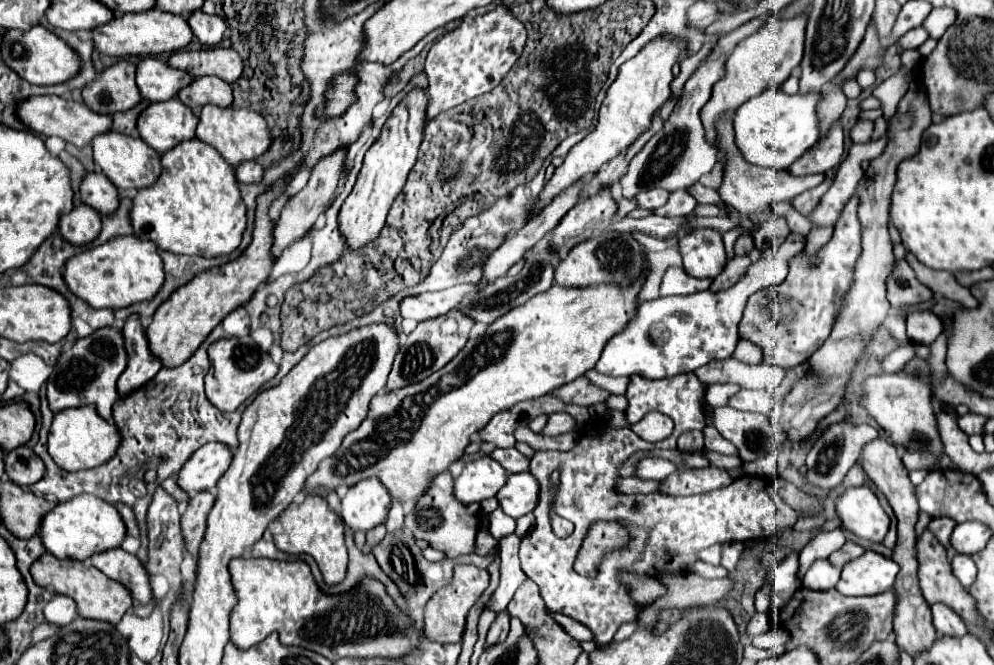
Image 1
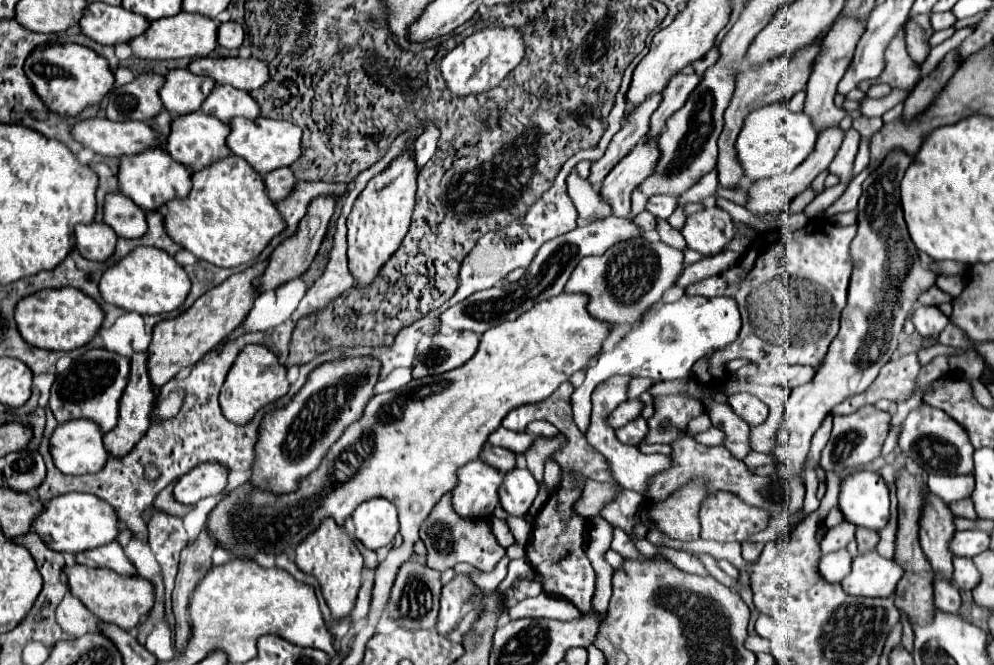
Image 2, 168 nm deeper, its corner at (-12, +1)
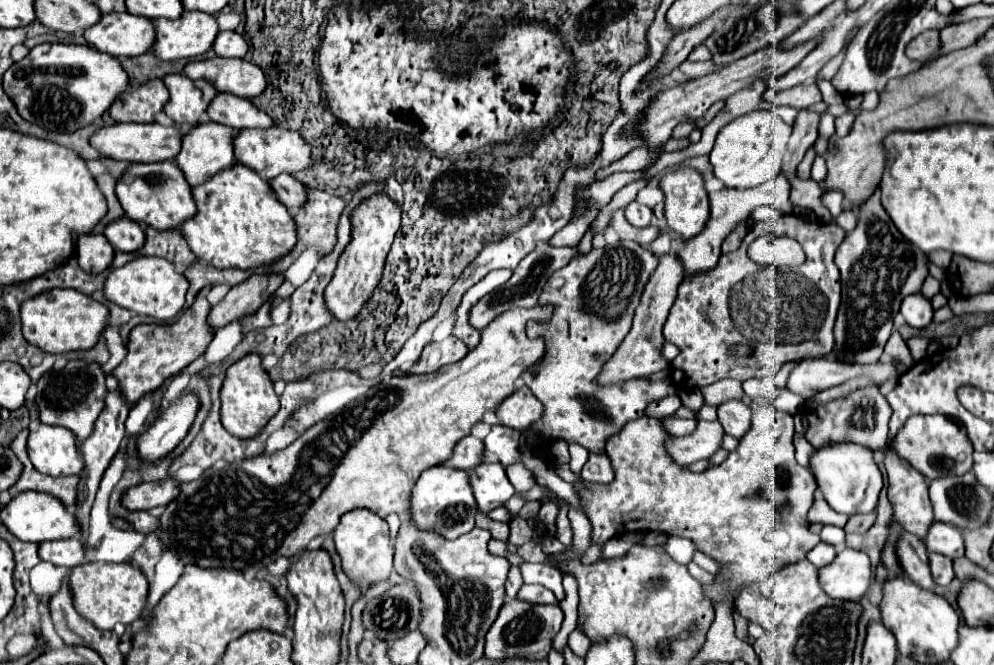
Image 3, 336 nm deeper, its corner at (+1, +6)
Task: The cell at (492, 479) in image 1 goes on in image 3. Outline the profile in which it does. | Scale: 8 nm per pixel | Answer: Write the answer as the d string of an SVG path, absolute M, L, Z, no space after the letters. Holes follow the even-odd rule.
M435 465L419 475L411 491L411 503L409 511L405 513L405 519L413 521L417 529L439 533L445 539L457 539L459 535L469 533L475 527L475 513L477 503L469 485L469 475L459 469Z

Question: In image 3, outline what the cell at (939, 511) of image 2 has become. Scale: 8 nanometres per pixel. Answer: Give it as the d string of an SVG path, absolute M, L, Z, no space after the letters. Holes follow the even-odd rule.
M889 449L885 453L883 463L885 463L885 469L887 469L887 477L889 477L889 501L895 509L897 523L905 531L925 539L925 535L927 535L927 531L933 523L933 507L931 507L931 501L929 501L929 481L917 469L913 469L909 465L909 461L901 459L893 449Z

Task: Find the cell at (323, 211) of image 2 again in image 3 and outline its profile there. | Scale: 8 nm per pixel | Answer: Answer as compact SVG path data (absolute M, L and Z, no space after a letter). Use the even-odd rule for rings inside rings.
M253 275L241 285L229 289L225 299L209 313L207 325L217 331L237 319L255 315L257 309L269 301L269 297L283 283L283 275Z

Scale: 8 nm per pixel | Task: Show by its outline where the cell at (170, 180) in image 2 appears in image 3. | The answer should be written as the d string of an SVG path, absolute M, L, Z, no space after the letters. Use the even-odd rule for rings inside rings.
M173 161L129 165L129 169L117 181L117 197L131 221L145 223L147 227L153 227L157 231L179 229L179 225L197 215L191 187Z

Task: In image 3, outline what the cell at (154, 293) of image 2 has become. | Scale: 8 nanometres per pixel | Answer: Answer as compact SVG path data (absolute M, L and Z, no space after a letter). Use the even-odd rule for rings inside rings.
M135 257L125 267L113 269L105 281L105 297L119 307L125 307L137 315L153 317L161 323L171 321L185 307L185 293L189 281L183 273L175 273L175 265L161 257Z

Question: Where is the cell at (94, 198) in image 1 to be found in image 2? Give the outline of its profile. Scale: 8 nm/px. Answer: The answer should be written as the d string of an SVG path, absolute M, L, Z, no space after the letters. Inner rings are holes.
M108 194L104 200L104 222L124 238L138 238L146 232L146 214L134 206L126 194Z

